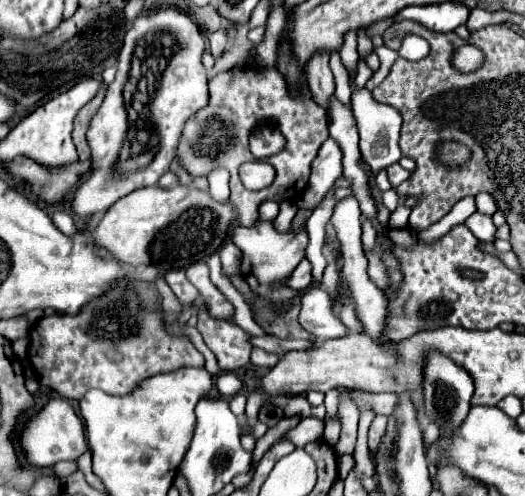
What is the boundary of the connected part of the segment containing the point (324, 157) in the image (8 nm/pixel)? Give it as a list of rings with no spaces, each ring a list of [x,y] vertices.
[[[329,137],[315,161],[313,161],[313,171],[311,171],[311,179],[309,179],[309,187],[305,191],[305,195],[299,199],[299,207],[303,209],[315,209],[321,199],[325,197],[325,193],[331,189],[331,185],[343,175],[343,163],[341,163],[341,147]]]

